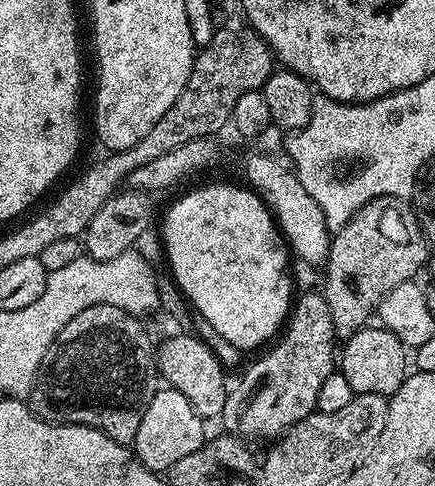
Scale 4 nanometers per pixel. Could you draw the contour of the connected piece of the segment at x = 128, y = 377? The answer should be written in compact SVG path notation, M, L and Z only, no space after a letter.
M93 305L61 333L49 345L45 357L41 361L39 371L35 374L35 384L31 387L29 406L32 411L48 423L72 423L73 425L85 425L105 433L113 441L124 445L134 444L137 437L137 425L141 425L141 417L147 408L147 400L156 390L157 370L156 356L153 354L153 343L143 332L143 327L138 318L125 309L117 309L113 305Z

